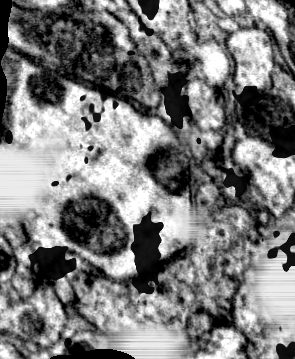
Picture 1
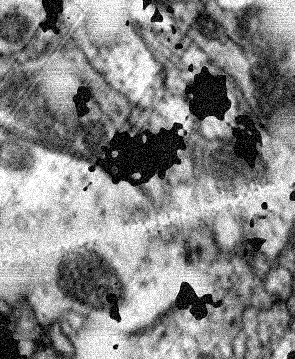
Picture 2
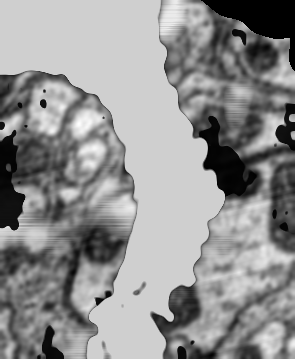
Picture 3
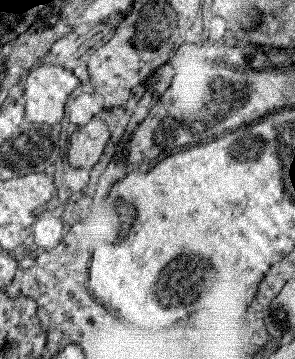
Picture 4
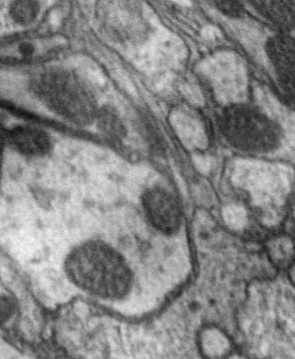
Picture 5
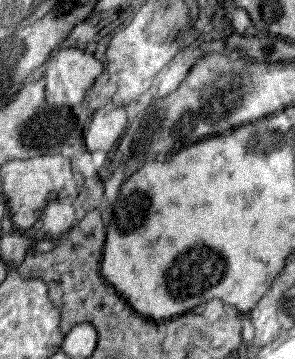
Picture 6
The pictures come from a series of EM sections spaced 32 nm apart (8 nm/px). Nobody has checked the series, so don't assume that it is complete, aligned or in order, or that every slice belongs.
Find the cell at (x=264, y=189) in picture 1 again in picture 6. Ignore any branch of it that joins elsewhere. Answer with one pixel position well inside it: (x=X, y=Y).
(x=29, y=184)

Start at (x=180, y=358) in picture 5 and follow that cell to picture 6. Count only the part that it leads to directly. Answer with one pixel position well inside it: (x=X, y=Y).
(x=142, y=350)

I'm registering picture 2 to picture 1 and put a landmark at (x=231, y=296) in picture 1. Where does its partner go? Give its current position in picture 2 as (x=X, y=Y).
(x=233, y=341)

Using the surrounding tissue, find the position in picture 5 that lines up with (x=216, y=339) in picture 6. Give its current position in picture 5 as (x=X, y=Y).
(x=78, y=339)

